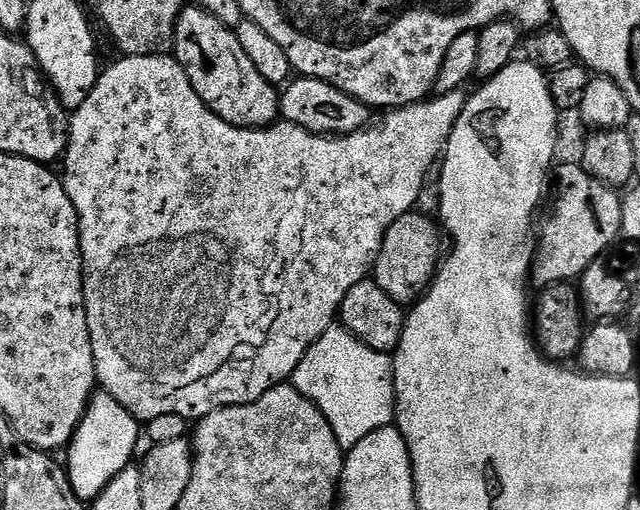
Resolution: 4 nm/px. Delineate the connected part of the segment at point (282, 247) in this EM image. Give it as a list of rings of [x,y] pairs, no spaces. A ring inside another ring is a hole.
[[[166,53],[166,54],[164,54],[164,55],[148,55],[148,56],[147,56],[147,57],[135,57],[135,56],[134,56],[134,55],[126,55],[126,56],[124,56],[124,57],[121,57],[121,58],[118,58],[118,60],[119,60],[119,61],[118,61],[118,63],[113,63],[113,64],[111,64],[111,65],[110,65],[110,67],[109,67],[109,68],[107,68],[107,69],[106,69],[106,71],[105,71],[105,72],[103,72],[103,73],[102,73],[102,75],[101,75],[101,76],[99,76],[99,77],[98,77],[98,79],[97,79],[97,84],[95,84],[95,85],[94,85],[94,87],[93,87],[93,84],[92,84],[92,86],[90,86],[90,87],[89,87],[89,88],[88,88],[88,91],[87,91],[87,94],[86,94],[86,96],[85,96],[85,100],[84,100],[84,101],[83,101],[83,105],[79,105],[79,109],[78,109],[78,110],[77,110],[77,111],[74,111],[74,112],[72,112],[72,115],[71,115],[71,118],[70,118],[70,119],[69,119],[69,120],[68,120],[68,123],[67,123],[67,130],[68,130],[68,132],[69,132],[69,145],[68,145],[68,147],[66,147],[66,148],[65,148],[65,154],[64,154],[64,156],[63,156],[63,164],[64,164],[64,163],[65,163],[65,175],[64,175],[64,174],[63,174],[63,182],[64,182],[64,185],[65,185],[65,192],[66,192],[66,193],[67,193],[67,197],[71,197],[71,201],[72,201],[72,202],[73,202],[73,204],[74,204],[74,205],[75,205],[75,213],[76,213],[76,214],[77,214],[77,216],[78,216],[78,217],[79,217],[79,241],[80,241],[80,242],[81,242],[81,272],[83,272],[83,273],[84,273],[84,275],[85,275],[85,308],[86,308],[86,309],[87,309],[87,329],[88,329],[88,330],[89,330],[89,332],[90,332],[90,333],[91,333],[91,349],[92,349],[92,350],[93,350],[93,356],[94,356],[94,357],[95,357],[95,369],[96,369],[96,370],[97,370],[97,381],[98,381],[98,384],[99,384],[99,387],[100,387],[100,390],[102,390],[102,391],[105,391],[105,392],[107,392],[107,393],[108,393],[108,395],[110,395],[110,396],[111,396],[111,397],[115,397],[115,401],[119,401],[119,405],[123,405],[123,409],[127,409],[127,413],[131,413],[131,414],[132,414],[132,415],[133,415],[133,416],[135,416],[135,417],[136,417],[136,419],[138,419],[138,420],[139,420],[139,421],[148,421],[148,420],[151,420],[151,419],[154,419],[154,418],[155,418],[155,417],[163,417],[163,416],[164,416],[164,415],[166,415],[166,414],[167,414],[167,413],[175,413],[175,414],[176,414],[176,415],[178,415],[178,416],[179,416],[179,417],[183,417],[183,418],[184,418],[184,419],[185,419],[185,420],[187,420],[187,421],[196,421],[196,420],[199,420],[199,419],[202,419],[202,417],[204,417],[204,415],[209,415],[209,414],[211,414],[211,413],[212,413],[212,411],[218,411],[218,410],[219,410],[219,409],[223,409],[223,408],[224,408],[224,407],[238,407],[238,406],[239,406],[239,405],[247,405],[247,404],[248,404],[248,403],[250,403],[250,402],[251,402],[251,401],[259,401],[259,397],[263,397],[263,393],[267,393],[267,392],[268,392],[268,391],[269,391],[269,390],[270,390],[270,389],[272,389],[272,387],[278,387],[278,385],[279,385],[279,384],[280,384],[280,383],[283,383],[283,382],[286,382],[286,380],[288,380],[288,379],[289,379],[289,378],[290,378],[290,376],[292,376],[292,373],[293,373],[293,371],[294,371],[294,370],[295,370],[295,368],[296,368],[296,367],[297,367],[297,366],[298,366],[298,365],[299,365],[299,361],[303,361],[303,353],[307,353],[307,349],[311,349],[311,345],[315,345],[315,341],[319,341],[319,337],[323,337],[323,333],[327,333],[327,329],[328,329],[328,328],[329,328],[329,327],[332,327],[332,326],[334,326],[334,323],[335,323],[335,320],[336,320],[336,319],[337,319],[337,318],[338,318],[338,315],[339,315],[339,312],[340,312],[340,309],[341,309],[341,306],[342,306],[342,305],[343,305],[343,297],[347,297],[347,293],[348,293],[348,292],[349,292],[349,291],[350,291],[350,289],[351,289],[351,288],[352,288],[352,287],[354,287],[354,286],[355,286],[355,285],[359,285],[359,281],[363,281],[363,280],[364,280],[364,279],[368,279],[368,278],[370,278],[370,275],[371,275],[371,272],[372,272],[372,270],[373,270],[373,266],[374,266],[374,265],[375,265],[375,261],[376,261],[376,260],[377,260],[377,258],[378,258],[378,257],[379,257],[379,249],[380,249],[380,248],[381,248],[381,246],[382,246],[382,245],[383,245],[383,237],[384,237],[384,236],[385,236],[385,234],[386,234],[386,233],[387,233],[387,229],[391,229],[391,225],[395,225],[395,221],[399,221],[399,217],[403,217],[403,216],[404,216],[404,215],[406,215],[406,214],[407,214],[407,212],[408,212],[408,211],[411,211],[411,210],[414,210],[414,208],[416,208],[416,207],[417,207],[417,206],[418,206],[418,204],[417,204],[417,202],[419,202],[419,201],[420,201],[420,199],[421,199],[421,190],[423,190],[423,189],[424,189],[424,187],[425,187],[425,178],[427,178],[427,177],[428,177],[428,175],[429,175],[429,170],[431,170],[431,169],[432,169],[432,167],[433,167],[433,170],[434,170],[434,167],[435,167],[435,164],[436,164],[436,163],[437,163],[437,162],[438,162],[438,160],[440,160],[440,159],[441,159],[441,158],[442,158],[442,155],[443,155],[443,152],[444,152],[444,149],[445,149],[445,143],[446,143],[446,142],[447,142],[447,141],[448,141],[448,140],[449,140],[449,138],[450,138],[450,137],[451,137],[451,133],[452,133],[452,132],[453,132],[453,126],[455,126],[455,125],[456,125],[456,121],[457,121],[457,118],[458,118],[458,117],[459,117],[459,116],[460,116],[460,114],[461,114],[461,113],[463,113],[463,109],[464,109],[464,107],[465,107],[465,103],[466,103],[466,100],[467,100],[467,95],[466,95],[466,92],[465,92],[465,91],[464,91],[464,90],[461,90],[461,89],[458,89],[458,90],[456,90],[456,91],[447,91],[447,92],[444,92],[444,93],[437,93],[437,94],[434,94],[434,95],[433,95],[433,96],[432,96],[432,97],[430,97],[430,98],[428,98],[428,99],[426,99],[426,100],[424,100],[424,101],[422,101],[422,102],[419,102],[419,103],[413,103],[413,104],[411,104],[411,105],[410,105],[410,106],[409,106],[409,107],[398,107],[398,108],[396,108],[396,109],[389,109],[389,110],[386,110],[386,111],[385,111],[385,112],[384,112],[384,114],[382,114],[382,115],[385,115],[385,116],[383,116],[383,117],[382,117],[382,119],[381,119],[381,120],[379,120],[379,121],[378,121],[378,123],[376,123],[376,121],[373,121],[373,122],[370,122],[370,123],[369,123],[369,124],[368,124],[368,125],[366,125],[366,126],[364,126],[364,127],[362,127],[362,128],[361,128],[361,130],[360,130],[360,131],[352,131],[352,133],[350,133],[350,135],[343,135],[343,136],[340,136],[340,137],[330,137],[330,136],[327,136],[327,135],[316,135],[316,134],[315,134],[315,133],[311,133],[311,132],[310,132],[310,131],[308,131],[308,130],[307,130],[307,129],[303,129],[303,128],[302,128],[302,127],[300,127],[300,126],[299,126],[299,125],[295,125],[295,124],[294,124],[294,123],[287,123],[287,122],[284,122],[284,121],[278,121],[278,122],[276,122],[276,123],[274,123],[274,124],[272,124],[272,125],[270,125],[270,126],[268,126],[268,127],[258,127],[258,128],[255,128],[255,127],[236,127],[236,126],[235,126],[235,125],[231,125],[231,124],[230,124],[230,123],[228,123],[228,122],[227,122],[227,121],[223,121],[223,120],[222,120],[222,119],[221,119],[221,118],[219,118],[219,116],[217,116],[217,115],[216,115],[216,114],[215,114],[215,113],[211,113],[211,109],[207,109],[207,105],[203,105],[203,101],[202,101],[202,100],[201,100],[201,98],[200,98],[200,97],[199,97],[199,93],[195,93],[195,89],[191,89],[191,81],[187,81],[187,73],[183,73],[183,69],[182,69],[182,68],[181,68],[181,66],[180,66],[180,65],[179,65],[179,64],[178,64],[178,63],[177,63],[177,61],[176,61],[176,58],[174,58],[174,56],[173,56],[173,55],[172,55],[172,54],[169,54],[169,53]],[[305,221],[307,221],[307,239],[311,239],[311,241],[315,241],[315,247],[313,247],[313,243],[311,243],[311,241],[307,241],[307,243],[299,243],[299,239],[305,239],[305,233],[303,233],[303,225],[305,225]],[[293,243],[295,243],[295,259],[299,259],[299,245],[307,245],[307,253],[309,253],[309,257],[311,257],[311,255],[313,255],[313,249],[315,249],[315,259],[317,259],[317,263],[319,263],[319,259],[321,259],[321,263],[323,263],[323,265],[321,265],[321,269],[323,269],[323,277],[321,277],[321,279],[317,279],[317,281],[319,281],[319,283],[317,283],[317,285],[319,285],[319,287],[317,287],[317,289],[315,289],[315,295],[313,295],[313,309],[311,309],[311,325],[309,325],[309,331],[305,331],[305,333],[293,333],[293,327],[291,327],[291,331],[271,331],[271,329],[273,329],[273,317],[275,317],[275,313],[271,313],[271,309],[275,309],[275,307],[273,307],[273,305],[275,305],[275,301],[279,301],[279,297],[281,297],[281,293],[283,293],[283,285],[285,285],[285,279],[287,279],[287,275],[289,275],[289,269],[293,269],[293,265],[291,265],[291,263],[293,263]],[[321,295],[323,295],[323,309],[315,309],[315,305],[319,305],[319,303],[321,303]]]

